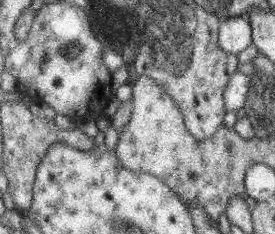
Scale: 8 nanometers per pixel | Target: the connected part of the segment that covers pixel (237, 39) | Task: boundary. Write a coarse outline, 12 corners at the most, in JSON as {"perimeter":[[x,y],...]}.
{"perimeter":[[242,16],[221,19],[221,46],[238,55],[253,42]]}

